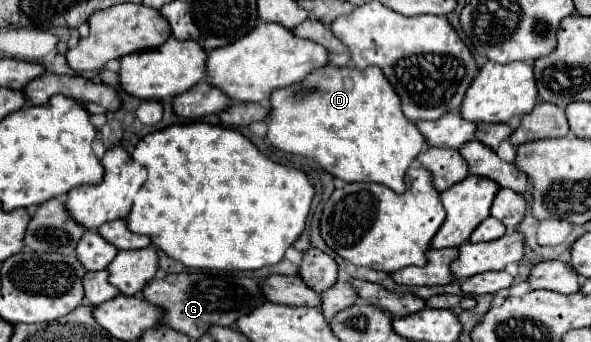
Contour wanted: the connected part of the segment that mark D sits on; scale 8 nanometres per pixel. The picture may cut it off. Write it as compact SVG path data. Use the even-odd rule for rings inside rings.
M325 65L303 81L293 83L287 89L273 91L271 117L267 125L267 139L273 147L293 155L311 157L333 177L347 183L373 181L391 187L395 193L405 191L405 173L421 153L421 147L427 143L417 125L401 113L401 101L397 93L393 93L393 87L389 85L389 81L385 81L385 75L377 67L359 71L355 67Z

